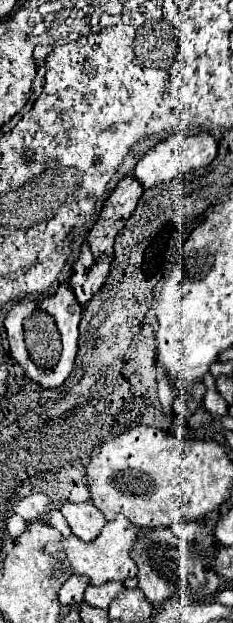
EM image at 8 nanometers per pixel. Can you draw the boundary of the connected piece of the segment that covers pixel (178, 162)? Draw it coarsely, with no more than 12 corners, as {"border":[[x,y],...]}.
{"border":[[178,133],[134,169],[144,189],[208,167],[216,139]]}

